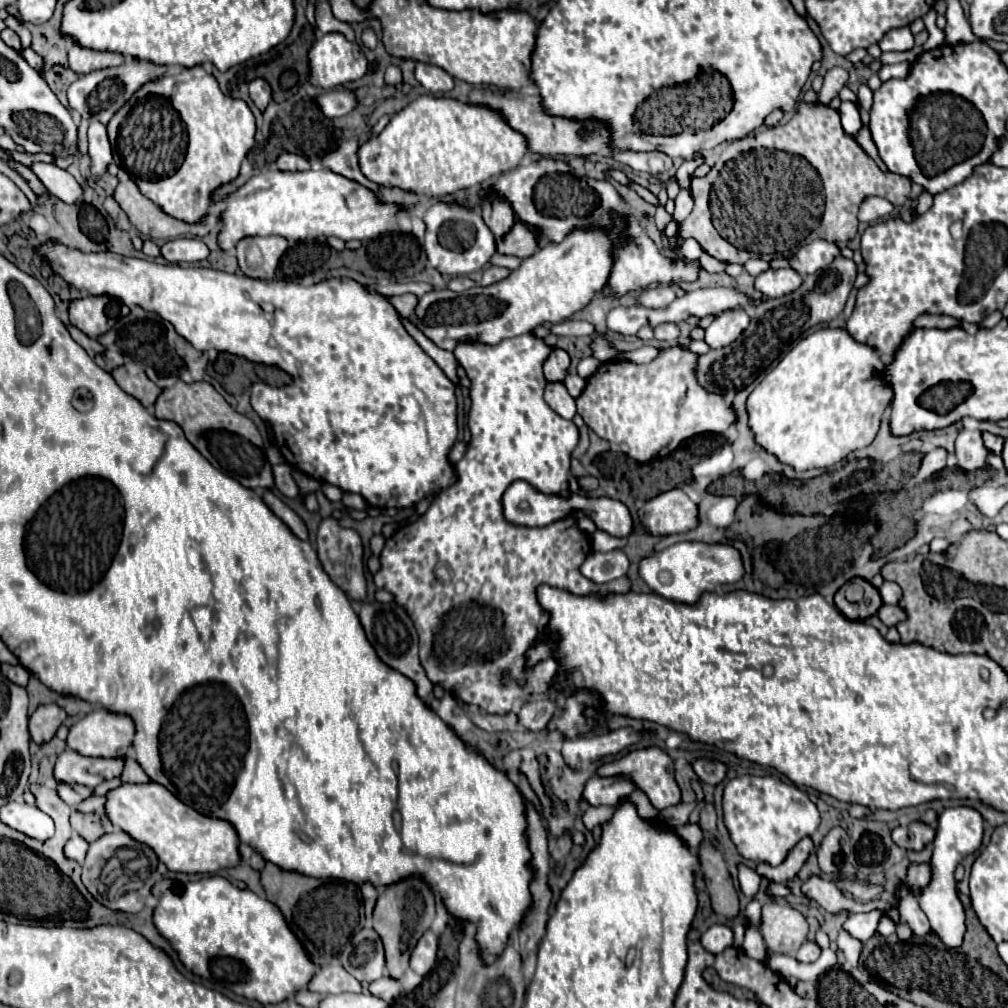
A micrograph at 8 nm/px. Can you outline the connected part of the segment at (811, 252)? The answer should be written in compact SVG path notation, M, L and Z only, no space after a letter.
M813 240L811 244L803 246L795 256L791 256L789 264L801 276L809 276L811 272L827 268L837 256L839 256L837 244L827 240Z

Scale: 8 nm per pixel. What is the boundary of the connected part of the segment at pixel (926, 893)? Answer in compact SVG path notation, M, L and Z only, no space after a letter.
M971 806L945 808L939 814L939 826L933 840L933 858L931 858L933 878L919 896L919 906L931 922L931 930L943 940L947 948L959 948L963 944L965 934L965 910L957 896L953 872L965 856L973 854L981 846L981 840L983 840L983 816L975 808Z

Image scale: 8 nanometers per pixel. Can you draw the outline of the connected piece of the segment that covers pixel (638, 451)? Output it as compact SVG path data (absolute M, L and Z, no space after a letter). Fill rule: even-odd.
M681 346L665 348L655 360L649 364L633 364L633 362L605 362L599 370L588 378L585 390L575 400L577 414L589 424L589 428L603 440L610 443L611 449L627 454L637 462L649 462L653 458L665 458L671 454L685 438L703 432L723 432L735 422L735 410L725 406L723 396L709 394L705 388L697 384L695 378L697 354L683 350Z

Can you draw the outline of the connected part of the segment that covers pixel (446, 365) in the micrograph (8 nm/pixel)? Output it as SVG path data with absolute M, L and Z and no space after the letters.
M401 320L403 324L405 324L405 328L409 330L409 334L419 342L419 346L437 362L437 366L445 372L445 376L447 378L451 378L453 380L453 384L459 384L459 376L457 376L457 360L455 360L455 356L451 354L451 352L447 352L447 350L441 350L439 346L435 346L421 330L417 330L409 320Z

